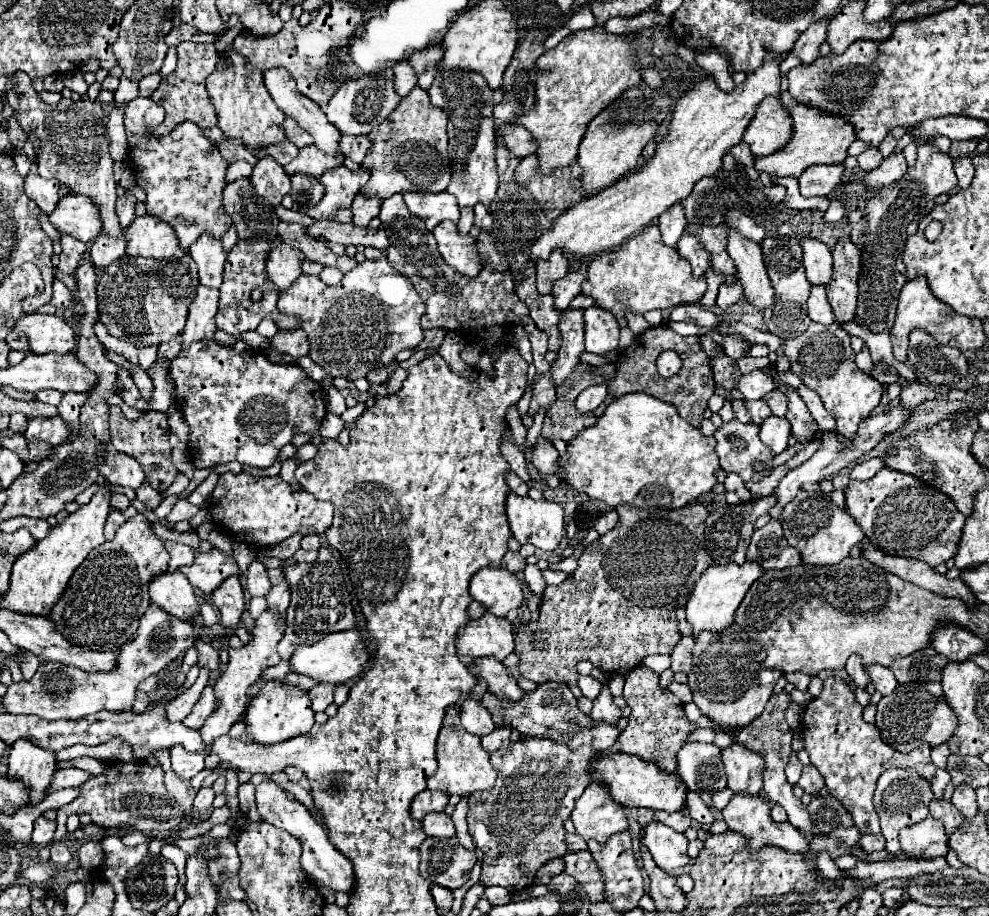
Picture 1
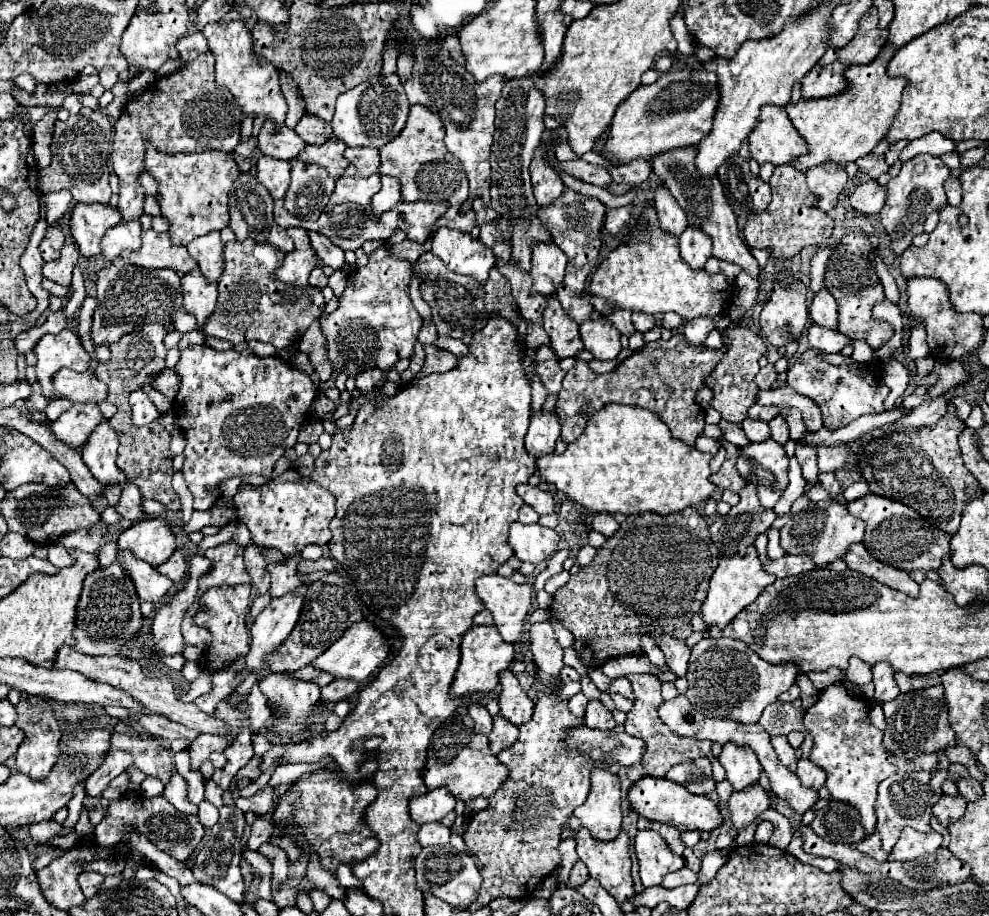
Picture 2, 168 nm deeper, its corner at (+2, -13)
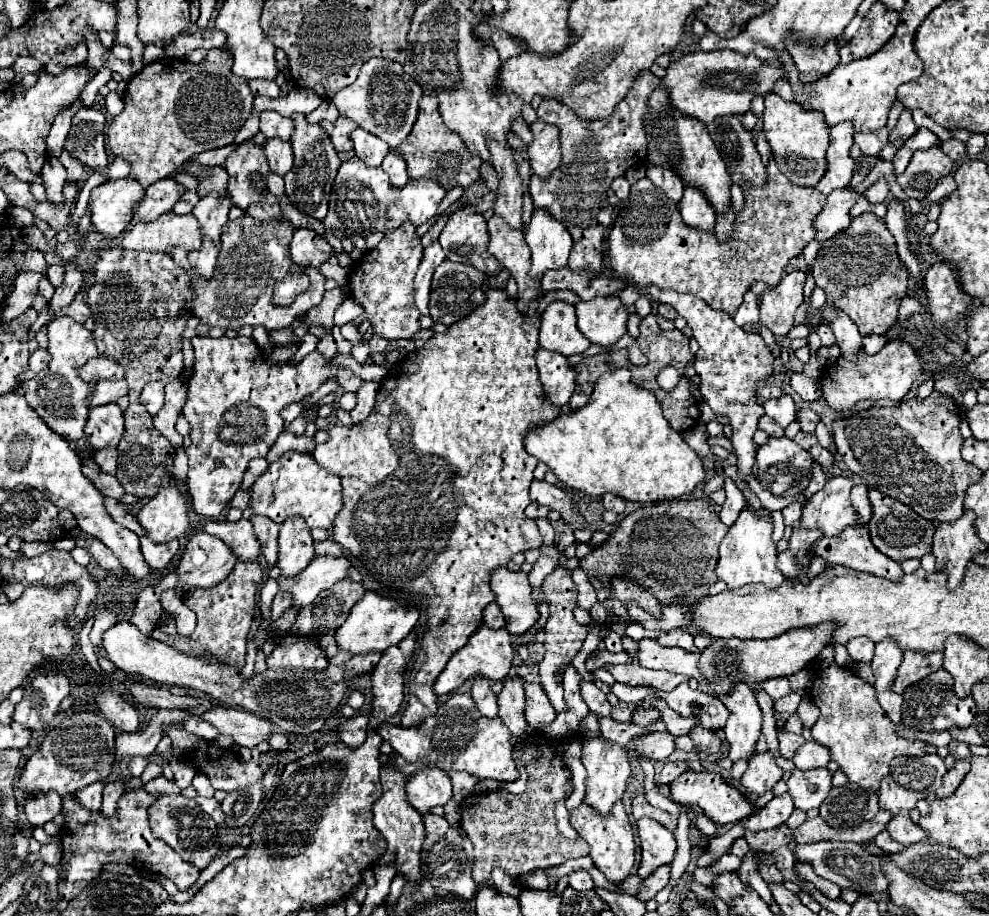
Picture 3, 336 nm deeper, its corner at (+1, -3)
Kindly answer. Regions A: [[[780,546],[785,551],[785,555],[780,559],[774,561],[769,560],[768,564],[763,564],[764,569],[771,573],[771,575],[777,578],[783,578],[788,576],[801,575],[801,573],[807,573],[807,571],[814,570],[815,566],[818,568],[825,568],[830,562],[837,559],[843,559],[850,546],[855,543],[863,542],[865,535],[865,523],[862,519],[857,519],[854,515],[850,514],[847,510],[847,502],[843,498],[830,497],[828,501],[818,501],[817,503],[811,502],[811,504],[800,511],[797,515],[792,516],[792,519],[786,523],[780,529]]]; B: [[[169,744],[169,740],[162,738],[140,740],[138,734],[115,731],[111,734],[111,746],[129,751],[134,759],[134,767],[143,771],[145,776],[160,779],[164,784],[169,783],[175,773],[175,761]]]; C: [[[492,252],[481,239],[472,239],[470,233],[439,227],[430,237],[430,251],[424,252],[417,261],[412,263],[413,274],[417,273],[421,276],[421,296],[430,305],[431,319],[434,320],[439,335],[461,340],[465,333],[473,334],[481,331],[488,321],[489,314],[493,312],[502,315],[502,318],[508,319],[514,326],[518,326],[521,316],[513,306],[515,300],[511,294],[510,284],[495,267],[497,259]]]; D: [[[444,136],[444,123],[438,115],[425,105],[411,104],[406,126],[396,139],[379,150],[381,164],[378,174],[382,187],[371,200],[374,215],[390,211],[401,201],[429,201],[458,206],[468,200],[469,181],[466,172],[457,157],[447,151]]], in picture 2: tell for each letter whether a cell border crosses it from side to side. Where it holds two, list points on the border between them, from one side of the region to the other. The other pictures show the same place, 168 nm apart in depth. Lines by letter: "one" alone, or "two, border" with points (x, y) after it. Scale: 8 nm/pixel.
A: two, border (786, 554), (807, 554), (815, 565)
B: one
C: two, border (429, 251), (450, 270), (468, 275), (482, 283), (494, 265)
D: two, border (379, 175), (389, 174), (399, 179), (400, 198), (402, 200)

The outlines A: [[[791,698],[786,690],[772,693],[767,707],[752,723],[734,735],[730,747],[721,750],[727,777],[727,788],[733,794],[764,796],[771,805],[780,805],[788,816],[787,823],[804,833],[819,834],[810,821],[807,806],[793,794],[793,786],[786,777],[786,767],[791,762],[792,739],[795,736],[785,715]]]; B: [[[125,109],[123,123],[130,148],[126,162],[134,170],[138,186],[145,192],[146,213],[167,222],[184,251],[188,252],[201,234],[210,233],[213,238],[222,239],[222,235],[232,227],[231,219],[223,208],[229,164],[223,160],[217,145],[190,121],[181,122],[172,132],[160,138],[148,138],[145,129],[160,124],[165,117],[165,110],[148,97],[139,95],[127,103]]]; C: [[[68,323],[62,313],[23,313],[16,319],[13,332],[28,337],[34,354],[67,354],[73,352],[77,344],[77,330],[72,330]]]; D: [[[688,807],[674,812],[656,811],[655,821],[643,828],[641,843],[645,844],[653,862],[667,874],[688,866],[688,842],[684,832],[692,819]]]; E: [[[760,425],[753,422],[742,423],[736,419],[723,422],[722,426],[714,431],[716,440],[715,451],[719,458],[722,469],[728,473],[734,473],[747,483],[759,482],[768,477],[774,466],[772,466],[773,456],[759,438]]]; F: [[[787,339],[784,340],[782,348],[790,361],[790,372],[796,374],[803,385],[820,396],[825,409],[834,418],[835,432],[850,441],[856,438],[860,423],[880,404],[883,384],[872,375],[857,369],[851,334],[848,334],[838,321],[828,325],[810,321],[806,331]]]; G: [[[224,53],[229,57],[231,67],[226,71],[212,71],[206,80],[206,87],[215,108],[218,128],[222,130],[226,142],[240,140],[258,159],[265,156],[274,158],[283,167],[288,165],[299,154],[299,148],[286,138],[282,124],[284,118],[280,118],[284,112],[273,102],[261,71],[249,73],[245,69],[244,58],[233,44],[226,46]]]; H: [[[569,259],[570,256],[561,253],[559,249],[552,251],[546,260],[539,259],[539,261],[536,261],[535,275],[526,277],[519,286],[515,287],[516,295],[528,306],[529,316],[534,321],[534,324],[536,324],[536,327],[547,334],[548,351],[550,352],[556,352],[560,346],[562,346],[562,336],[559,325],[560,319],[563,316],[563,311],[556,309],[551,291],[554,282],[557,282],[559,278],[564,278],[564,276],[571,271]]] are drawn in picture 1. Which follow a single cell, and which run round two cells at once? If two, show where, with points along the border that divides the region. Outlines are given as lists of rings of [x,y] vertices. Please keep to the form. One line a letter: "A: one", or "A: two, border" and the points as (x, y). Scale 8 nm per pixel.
A: two, border (734, 739), (741, 745), (754, 750), (762, 759), (763, 795)
B: one
C: one
D: two, border (655, 821), (659, 820), (683, 833)
E: one
F: one
G: two, border (286, 139), (270, 145), (256, 155)
H: two, border (535, 275), (537, 290), (542, 294), (550, 294)

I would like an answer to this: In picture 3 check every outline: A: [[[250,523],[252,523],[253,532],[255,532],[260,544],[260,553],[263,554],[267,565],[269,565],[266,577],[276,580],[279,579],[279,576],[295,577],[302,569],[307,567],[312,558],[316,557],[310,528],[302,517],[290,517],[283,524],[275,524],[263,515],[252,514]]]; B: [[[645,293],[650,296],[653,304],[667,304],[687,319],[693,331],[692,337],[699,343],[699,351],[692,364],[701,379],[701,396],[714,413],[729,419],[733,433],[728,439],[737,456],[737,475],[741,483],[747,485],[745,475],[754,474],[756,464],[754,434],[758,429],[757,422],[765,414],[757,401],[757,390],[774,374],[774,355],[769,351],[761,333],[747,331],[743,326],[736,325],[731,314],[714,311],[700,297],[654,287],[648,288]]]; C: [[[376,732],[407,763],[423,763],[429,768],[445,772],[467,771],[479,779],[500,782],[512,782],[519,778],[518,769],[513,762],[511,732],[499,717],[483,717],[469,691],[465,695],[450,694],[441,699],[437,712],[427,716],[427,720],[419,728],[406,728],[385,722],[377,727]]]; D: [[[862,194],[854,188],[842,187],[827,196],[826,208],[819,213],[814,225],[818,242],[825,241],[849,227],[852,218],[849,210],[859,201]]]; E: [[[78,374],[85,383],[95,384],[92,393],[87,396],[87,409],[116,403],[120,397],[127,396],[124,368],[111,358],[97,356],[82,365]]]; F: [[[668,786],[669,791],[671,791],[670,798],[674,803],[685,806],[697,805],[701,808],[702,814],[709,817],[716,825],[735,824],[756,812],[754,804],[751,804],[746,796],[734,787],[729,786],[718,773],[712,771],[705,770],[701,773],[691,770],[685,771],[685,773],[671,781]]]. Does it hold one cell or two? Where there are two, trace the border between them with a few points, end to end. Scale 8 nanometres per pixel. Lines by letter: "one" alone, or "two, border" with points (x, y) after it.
A: two, border (280, 524), (277, 534), (276, 559), (276, 566), (280, 575)
B: one
C: one
D: one
E: two, border (123, 380), (103, 379), (95, 384)
F: one

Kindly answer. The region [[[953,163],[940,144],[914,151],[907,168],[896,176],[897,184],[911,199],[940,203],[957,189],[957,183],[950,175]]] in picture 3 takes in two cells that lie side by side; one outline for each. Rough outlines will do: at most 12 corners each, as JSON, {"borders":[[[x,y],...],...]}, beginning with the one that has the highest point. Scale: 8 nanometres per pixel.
{"borders":[[[940,144],[917,150],[897,184],[911,199],[927,195],[953,169]],[[945,175],[926,197],[927,203],[942,202],[957,189],[952,175]]]}

